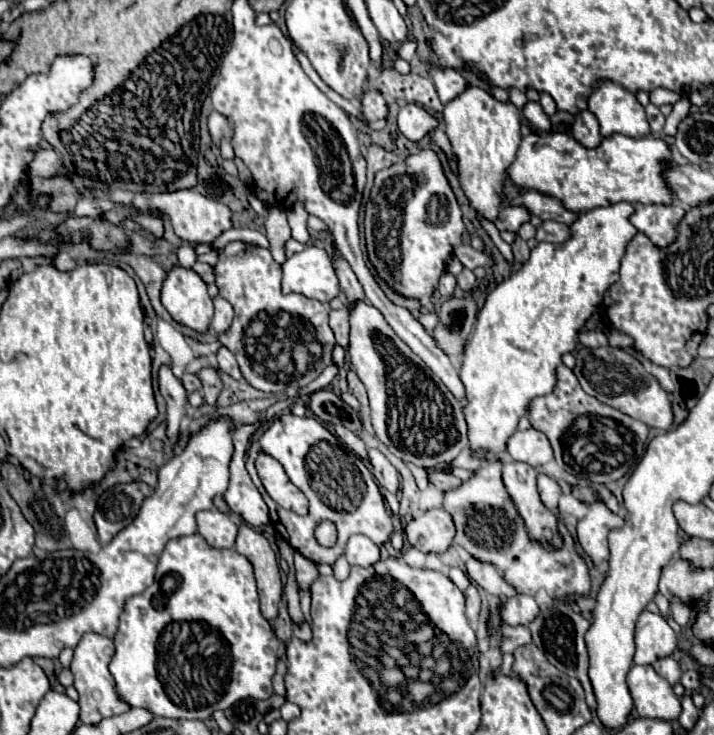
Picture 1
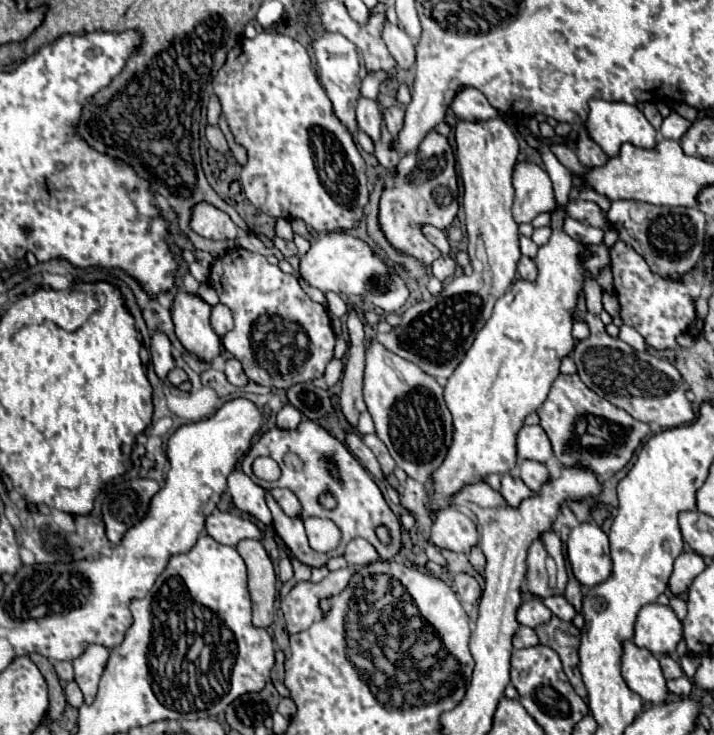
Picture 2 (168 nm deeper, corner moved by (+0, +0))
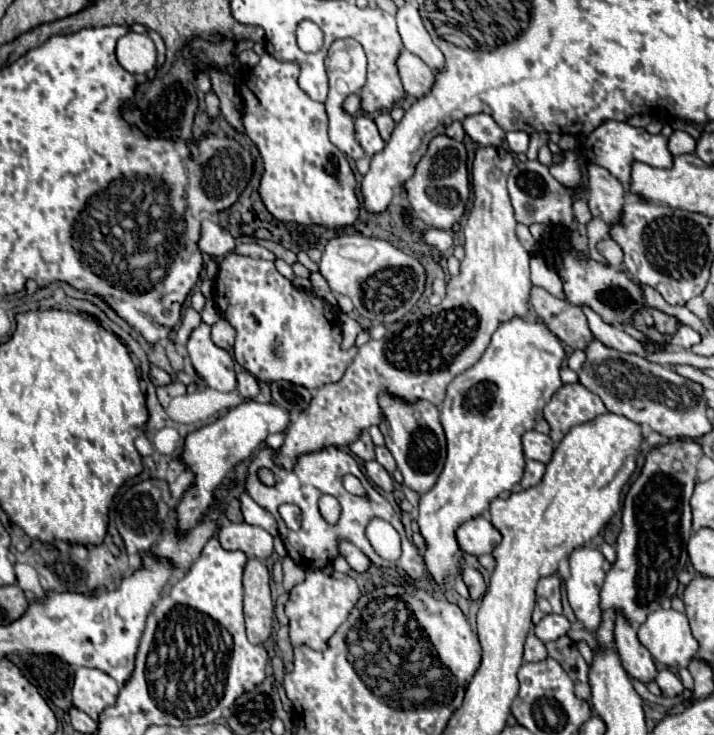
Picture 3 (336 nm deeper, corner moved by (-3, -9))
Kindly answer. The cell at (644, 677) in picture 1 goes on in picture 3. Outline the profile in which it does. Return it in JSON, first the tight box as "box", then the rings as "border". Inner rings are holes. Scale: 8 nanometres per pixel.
{"box":[614,616,658,684],"border":[[[618,616],[614,628],[614,644],[620,654],[622,666],[632,680],[640,680],[642,684],[654,682],[658,670],[654,666],[652,654],[640,644],[636,636],[636,626],[626,624],[624,618]]]}

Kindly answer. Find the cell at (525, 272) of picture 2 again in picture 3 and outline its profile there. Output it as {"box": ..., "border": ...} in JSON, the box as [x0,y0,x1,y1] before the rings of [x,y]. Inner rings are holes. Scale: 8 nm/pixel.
{"box":[530,286,594,350],"border":[[[532,286],[530,292],[530,304],[536,310],[536,316],[548,324],[548,328],[560,338],[560,342],[572,350],[580,348],[586,350],[590,340],[594,338],[588,320],[582,314],[582,308],[554,298],[550,292],[546,292],[540,286]]]}

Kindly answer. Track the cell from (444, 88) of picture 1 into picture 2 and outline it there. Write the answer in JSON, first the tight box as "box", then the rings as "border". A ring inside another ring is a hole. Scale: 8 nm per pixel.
{"box":[451,87,499,123],"border":[[[467,87],[461,93],[457,93],[451,103],[451,109],[459,119],[465,119],[471,123],[477,123],[481,119],[499,117],[499,111],[493,109],[489,101],[485,99],[485,95],[473,87]]]}

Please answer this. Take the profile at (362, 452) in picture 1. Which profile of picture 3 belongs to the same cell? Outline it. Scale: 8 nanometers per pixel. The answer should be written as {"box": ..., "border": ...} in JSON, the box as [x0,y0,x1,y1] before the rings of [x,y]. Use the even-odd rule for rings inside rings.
{"box":[364,460,394,492],"border":[[[368,460],[368,462],[364,464],[364,468],[366,468],[366,476],[368,476],[376,486],[380,486],[384,492],[392,492],[392,490],[394,490],[394,480],[392,480],[392,476],[390,476],[376,460]]]}

